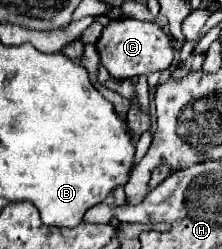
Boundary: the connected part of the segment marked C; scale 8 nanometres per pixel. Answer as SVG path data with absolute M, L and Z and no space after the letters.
M138 19L110 21L110 25L104 27L96 49L100 53L100 63L114 79L134 79L140 75L150 75L154 71L164 71L172 65L174 59L174 47L162 27Z

